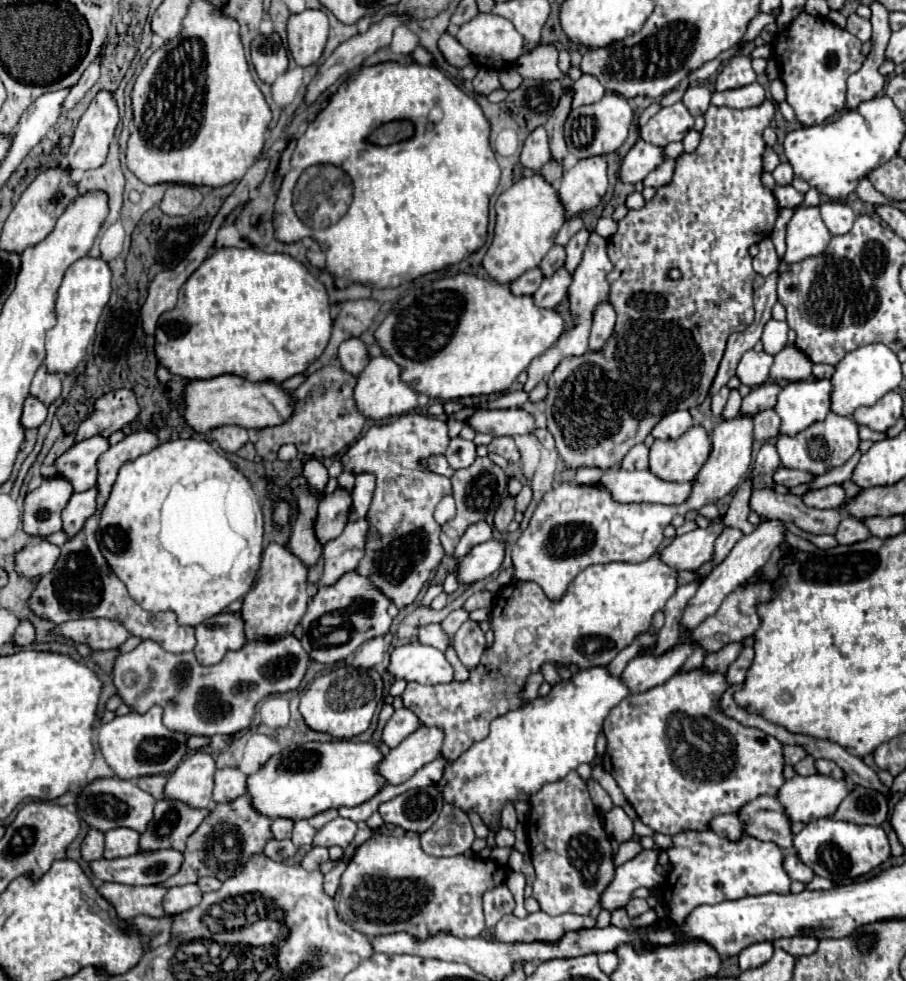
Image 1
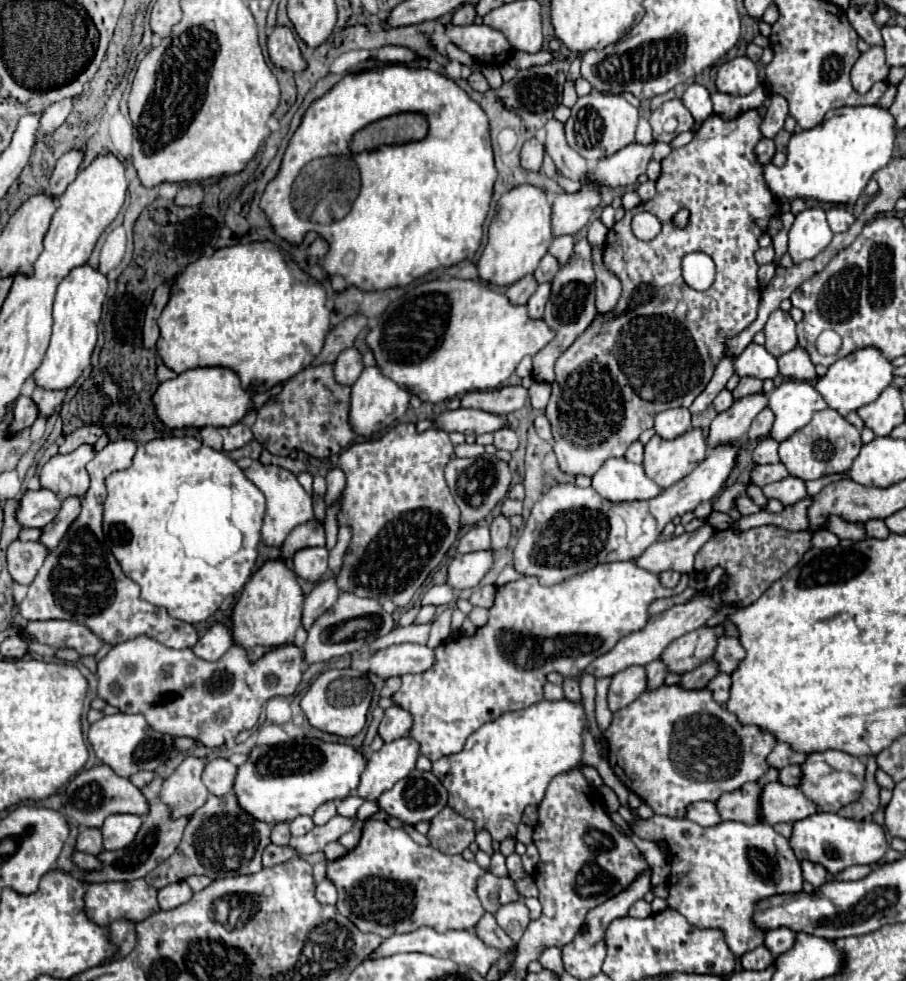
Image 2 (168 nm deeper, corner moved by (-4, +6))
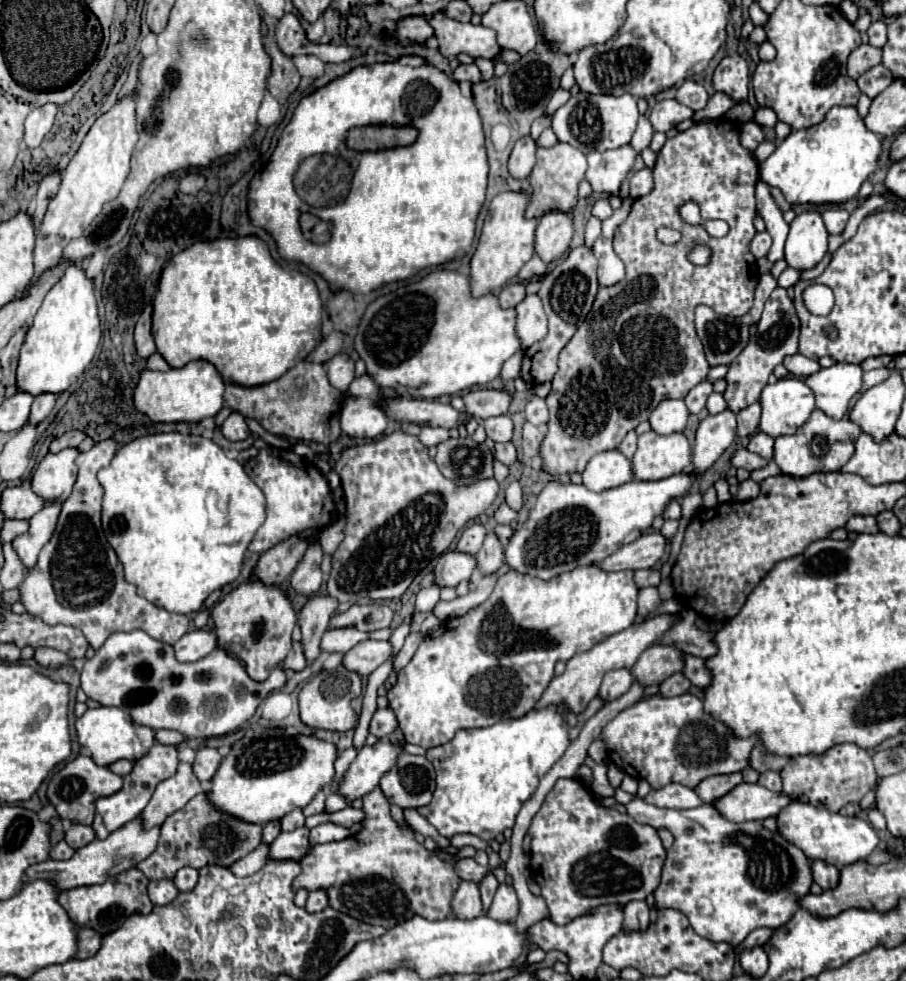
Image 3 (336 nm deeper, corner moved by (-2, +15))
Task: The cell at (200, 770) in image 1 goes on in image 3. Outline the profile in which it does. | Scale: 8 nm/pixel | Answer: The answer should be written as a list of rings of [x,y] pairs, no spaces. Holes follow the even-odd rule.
[[[180,762],[176,774],[156,786],[150,804],[144,808],[142,816],[146,820],[146,828],[160,826],[170,814],[184,808],[186,802],[192,800],[198,792],[202,792],[202,784],[194,776],[192,764]]]

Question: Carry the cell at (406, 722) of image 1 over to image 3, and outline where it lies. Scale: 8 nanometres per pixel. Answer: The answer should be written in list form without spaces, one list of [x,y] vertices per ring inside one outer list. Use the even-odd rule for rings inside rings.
[[[378,708],[370,722],[370,734],[376,738],[388,738],[398,728],[398,720],[392,708]]]

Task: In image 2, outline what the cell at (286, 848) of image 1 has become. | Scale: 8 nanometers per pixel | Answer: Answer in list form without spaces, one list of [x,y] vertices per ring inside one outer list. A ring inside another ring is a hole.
[[[268,845],[262,853],[262,865],[264,867],[272,867],[272,865],[278,865],[278,863],[284,863],[288,859],[296,857],[296,851],[290,849],[288,845],[286,847],[278,847],[278,845]]]

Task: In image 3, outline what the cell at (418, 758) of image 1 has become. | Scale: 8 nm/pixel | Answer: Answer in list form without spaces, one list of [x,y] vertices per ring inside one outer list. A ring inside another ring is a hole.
[[[378,740],[374,746],[362,746],[356,760],[344,774],[340,794],[348,800],[354,800],[374,790],[380,778],[396,766],[400,754],[402,746],[396,746],[390,740]]]

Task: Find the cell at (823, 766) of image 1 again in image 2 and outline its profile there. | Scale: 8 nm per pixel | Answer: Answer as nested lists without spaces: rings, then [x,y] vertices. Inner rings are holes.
[[[824,751],[824,753],[810,753],[806,761],[802,763],[802,779],[800,779],[800,789],[804,789],[804,795],[810,801],[816,801],[816,807],[820,811],[830,811],[838,813],[844,805],[856,801],[864,789],[864,773],[866,765],[862,759],[844,753],[844,751]]]

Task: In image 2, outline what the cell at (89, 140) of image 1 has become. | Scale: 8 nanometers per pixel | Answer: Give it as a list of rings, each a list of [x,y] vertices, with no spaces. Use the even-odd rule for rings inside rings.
[[[80,149],[68,151],[66,155],[62,155],[62,157],[58,159],[56,169],[54,169],[52,177],[50,177],[50,189],[48,189],[48,193],[50,193],[52,199],[58,199],[58,197],[64,195],[66,187],[68,187],[68,185],[74,181],[74,177],[78,175],[78,167],[80,167],[82,159],[84,159],[84,155],[82,155]]]

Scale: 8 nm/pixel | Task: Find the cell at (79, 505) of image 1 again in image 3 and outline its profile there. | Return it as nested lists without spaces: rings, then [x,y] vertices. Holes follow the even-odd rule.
[[[58,502],[46,504],[46,508],[42,508],[42,512],[34,514],[30,518],[30,530],[22,536],[18,536],[12,544],[18,552],[18,556],[22,556],[22,562],[26,564],[26,568],[34,568],[38,554],[42,550],[42,546],[50,540],[50,536],[56,530],[58,524],[58,516],[60,516],[62,506]]]

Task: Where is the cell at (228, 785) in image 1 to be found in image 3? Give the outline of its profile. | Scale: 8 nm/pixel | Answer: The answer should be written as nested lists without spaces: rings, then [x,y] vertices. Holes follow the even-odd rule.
[[[200,748],[196,752],[196,760],[192,766],[194,766],[194,774],[200,782],[210,782],[220,764],[222,764],[222,756],[218,754],[216,748]]]

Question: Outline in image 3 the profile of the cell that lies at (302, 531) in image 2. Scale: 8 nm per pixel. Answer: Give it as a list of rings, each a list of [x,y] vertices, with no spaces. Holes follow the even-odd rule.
[[[290,536],[278,542],[260,556],[254,568],[254,576],[258,576],[266,584],[282,584],[292,574],[306,548],[308,542],[300,536]]]

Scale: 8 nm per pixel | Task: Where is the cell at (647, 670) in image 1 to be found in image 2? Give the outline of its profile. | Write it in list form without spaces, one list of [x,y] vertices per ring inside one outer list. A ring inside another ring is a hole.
[[[630,667],[612,677],[608,691],[608,707],[610,711],[618,711],[624,705],[630,705],[640,693],[646,689],[646,673],[644,667]]]

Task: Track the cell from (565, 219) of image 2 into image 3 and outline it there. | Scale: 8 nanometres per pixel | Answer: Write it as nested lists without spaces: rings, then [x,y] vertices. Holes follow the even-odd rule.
[[[552,210],[544,214],[536,228],[536,252],[548,264],[560,260],[568,248],[574,234],[574,216],[570,212]]]

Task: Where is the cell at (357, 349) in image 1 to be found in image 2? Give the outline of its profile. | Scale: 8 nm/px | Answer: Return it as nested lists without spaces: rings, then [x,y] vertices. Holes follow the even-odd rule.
[[[352,347],[352,349],[342,351],[340,357],[336,359],[334,377],[340,385],[352,385],[360,377],[362,369],[364,369],[364,365],[362,365],[362,359],[360,359],[360,353]]]

